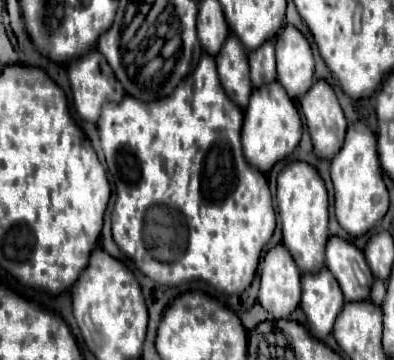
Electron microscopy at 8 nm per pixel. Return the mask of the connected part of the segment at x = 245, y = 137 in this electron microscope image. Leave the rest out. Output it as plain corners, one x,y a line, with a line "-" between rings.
273,80
263,88
253,88
251,100
245,110
243,130
241,130
243,154
251,166
259,168
261,172
269,172
275,162
283,160
295,150
295,146
301,140
301,130
303,130
303,124
299,118
299,110
277,80

